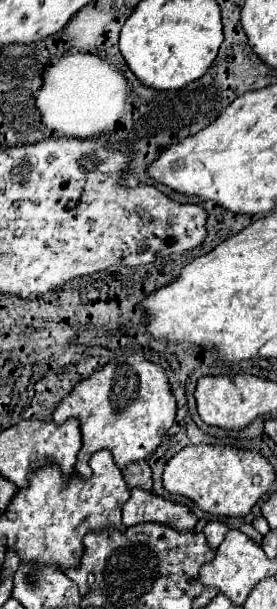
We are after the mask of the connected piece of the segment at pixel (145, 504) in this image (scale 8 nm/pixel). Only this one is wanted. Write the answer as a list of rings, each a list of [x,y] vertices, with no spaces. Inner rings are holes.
[[[133,488],[129,502],[123,506],[123,524],[129,528],[145,522],[157,522],[179,532],[191,532],[197,524],[197,518],[185,504],[175,504],[141,488]]]

